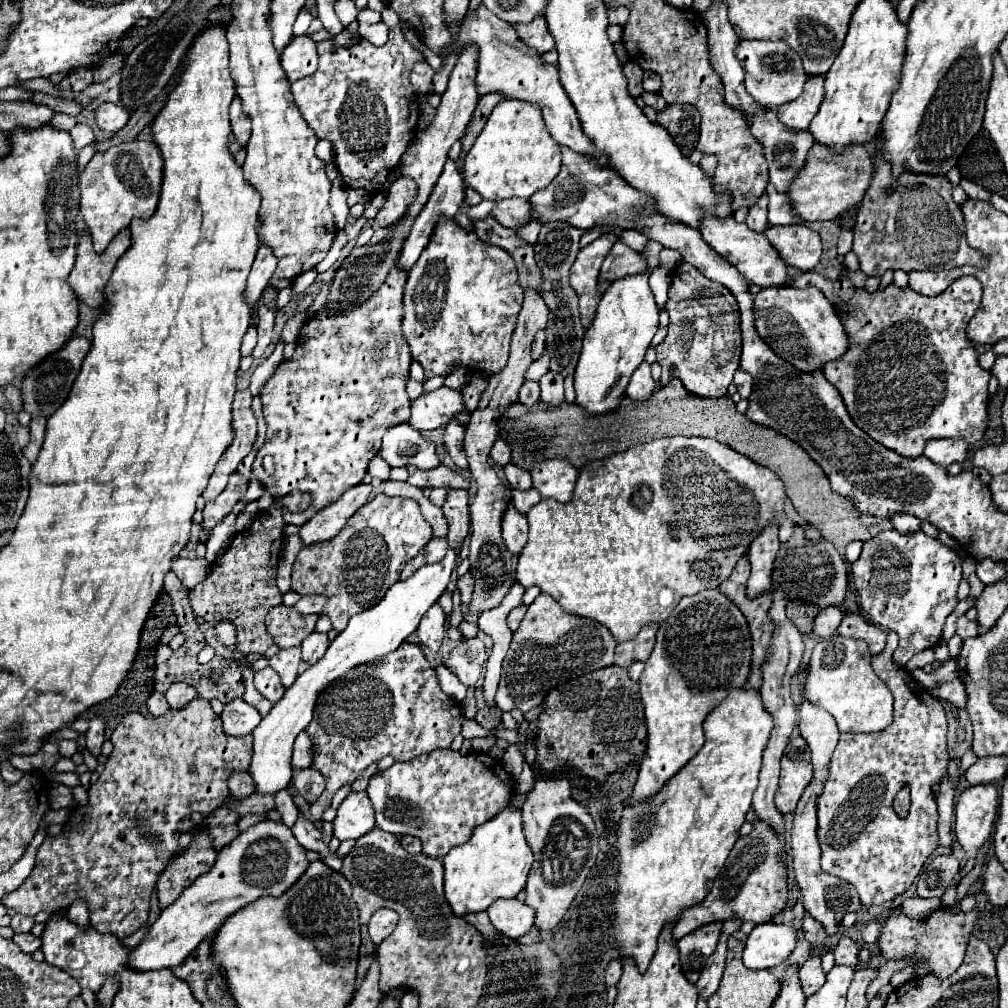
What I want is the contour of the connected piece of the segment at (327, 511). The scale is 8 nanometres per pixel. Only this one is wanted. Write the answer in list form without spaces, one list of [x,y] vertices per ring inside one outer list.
[[[360,483],[358,487],[346,491],[336,503],[320,509],[306,525],[300,527],[298,535],[302,545],[308,547],[314,543],[334,539],[346,525],[348,517],[352,517],[368,501],[370,493],[372,493],[372,485]]]

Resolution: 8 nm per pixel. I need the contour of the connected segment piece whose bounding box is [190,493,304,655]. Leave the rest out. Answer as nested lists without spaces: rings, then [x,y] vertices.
[[[290,493],[284,499],[274,501],[272,509],[256,517],[248,531],[238,533],[234,537],[228,551],[214,561],[206,581],[190,591],[190,603],[194,607],[196,617],[212,625],[224,619],[236,625],[236,649],[242,651],[244,655],[248,653],[262,655],[272,645],[272,637],[266,635],[264,619],[272,607],[282,603],[282,593],[276,587],[276,567],[284,543],[282,529],[286,525],[282,519],[282,509],[302,511],[302,507],[304,507],[302,493]]]

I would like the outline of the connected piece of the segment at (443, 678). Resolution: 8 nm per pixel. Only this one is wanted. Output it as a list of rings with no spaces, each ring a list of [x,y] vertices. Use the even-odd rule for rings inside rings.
[[[438,665],[438,667],[436,667],[436,673],[438,673],[438,679],[440,679],[442,689],[444,689],[452,699],[462,701],[462,699],[466,697],[466,685],[462,685],[456,675],[452,675],[450,671],[446,671],[444,665]]]

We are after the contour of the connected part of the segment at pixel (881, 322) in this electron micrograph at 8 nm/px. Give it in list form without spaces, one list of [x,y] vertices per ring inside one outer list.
[[[960,277],[956,283],[952,283],[948,287],[948,291],[944,291],[938,297],[922,297],[920,293],[916,293],[912,289],[902,291],[896,285],[890,285],[886,291],[876,291],[876,293],[868,293],[866,289],[858,289],[848,303],[840,303],[836,307],[838,317],[840,317],[840,321],[842,321],[842,325],[844,325],[848,337],[850,337],[850,349],[836,363],[828,363],[828,367],[824,367],[824,377],[840,391],[852,421],[862,431],[866,431],[874,441],[878,441],[880,445],[896,451],[902,457],[916,459],[916,457],[920,457],[924,453],[924,445],[930,439],[948,439],[948,437],[952,437],[952,439],[964,439],[966,443],[972,445],[972,443],[978,443],[984,437],[984,431],[988,429],[988,399],[990,399],[988,381],[990,381],[990,371],[984,371],[978,365],[980,353],[974,349],[974,345],[966,337],[966,325],[972,319],[972,315],[976,313],[976,309],[980,307],[980,301],[982,301],[982,285],[980,285],[980,281],[976,281],[976,277]]]

